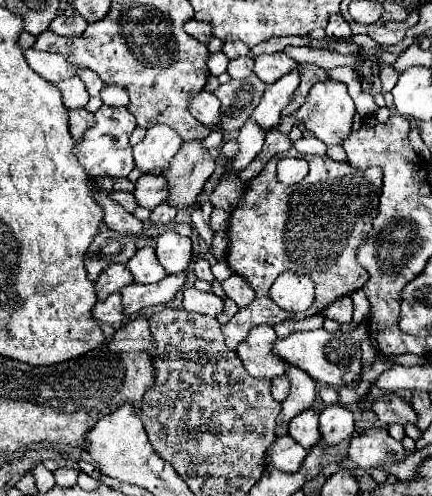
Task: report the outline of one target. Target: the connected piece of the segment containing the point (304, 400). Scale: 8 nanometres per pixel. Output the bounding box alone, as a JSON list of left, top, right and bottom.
[275,365,317,435]

